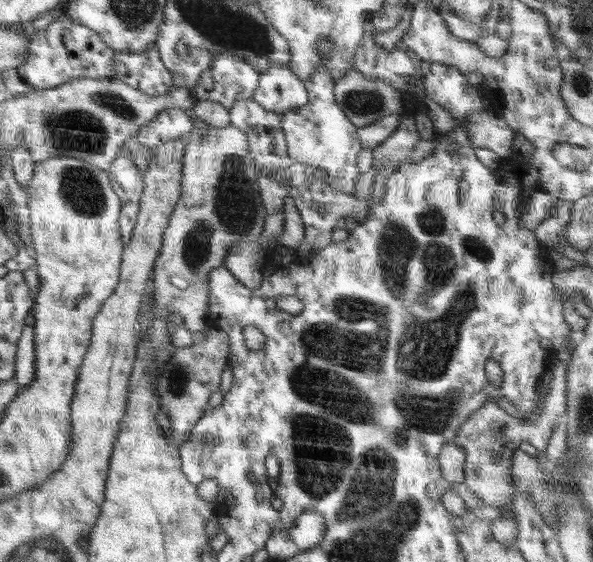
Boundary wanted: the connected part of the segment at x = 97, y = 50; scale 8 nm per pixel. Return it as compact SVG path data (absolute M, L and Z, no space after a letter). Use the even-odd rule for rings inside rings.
M65 17L49 24L30 39L28 57L17 70L34 89L57 87L73 78L111 78L115 74L111 64L113 53L114 49L109 48L97 32Z

